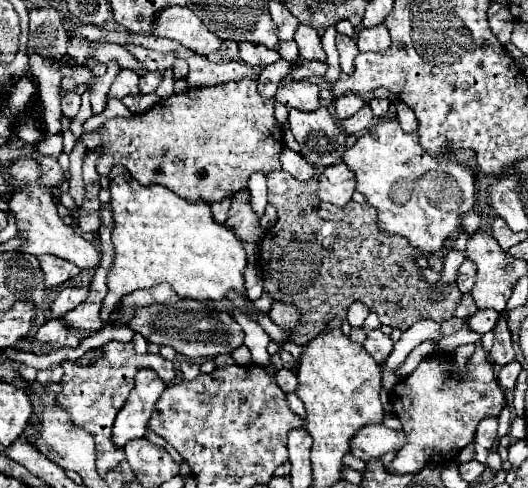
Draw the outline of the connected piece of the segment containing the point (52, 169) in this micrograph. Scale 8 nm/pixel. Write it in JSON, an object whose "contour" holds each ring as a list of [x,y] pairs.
{"contour":[[[36,156],[40,166],[42,166],[42,182],[46,182],[46,186],[54,188],[58,184],[62,184],[64,176],[60,170],[60,164],[56,158],[48,158],[48,156]]]}

